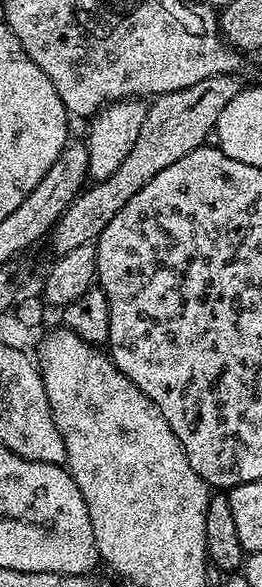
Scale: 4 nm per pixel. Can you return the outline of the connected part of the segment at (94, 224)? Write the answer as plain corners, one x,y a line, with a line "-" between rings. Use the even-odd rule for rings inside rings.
233,74
211,76
201,83
186,87
180,91
161,93
149,105
145,122
142,123
134,147
130,147
130,155
122,162
122,167
110,175
110,179
95,182
92,190
82,191
68,205
68,209
57,219
52,227
50,242
53,254
59,255
66,251
74,251
74,247
82,247
96,242
102,235
106,223
158,175
158,171
166,171
173,163
178,163
182,155
190,155
190,151
201,148
212,129
216,128
218,115
223,107
240,93
241,82

